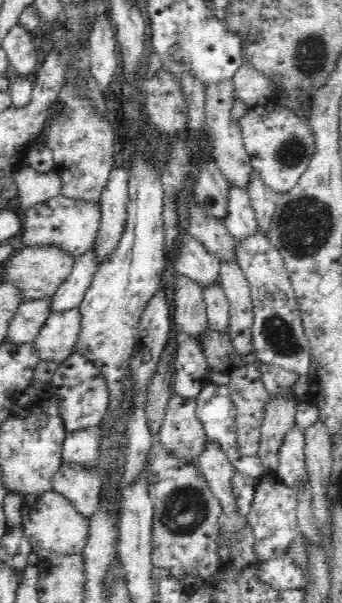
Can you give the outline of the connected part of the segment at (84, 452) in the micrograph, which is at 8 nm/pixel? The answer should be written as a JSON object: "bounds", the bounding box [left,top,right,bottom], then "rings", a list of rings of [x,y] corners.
{"bounds":[62,426,101,470],"rings":[[[89,426],[66,434],[62,448],[62,464],[78,464],[89,470],[99,462],[101,434],[98,426]]]}

